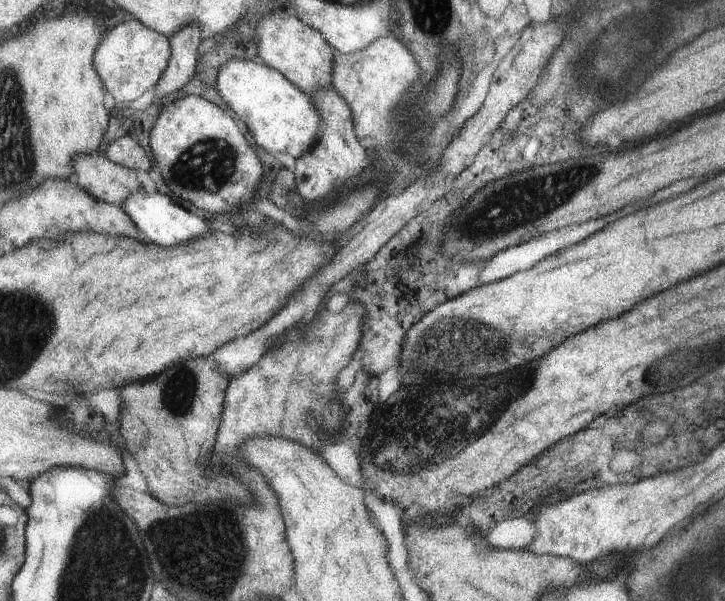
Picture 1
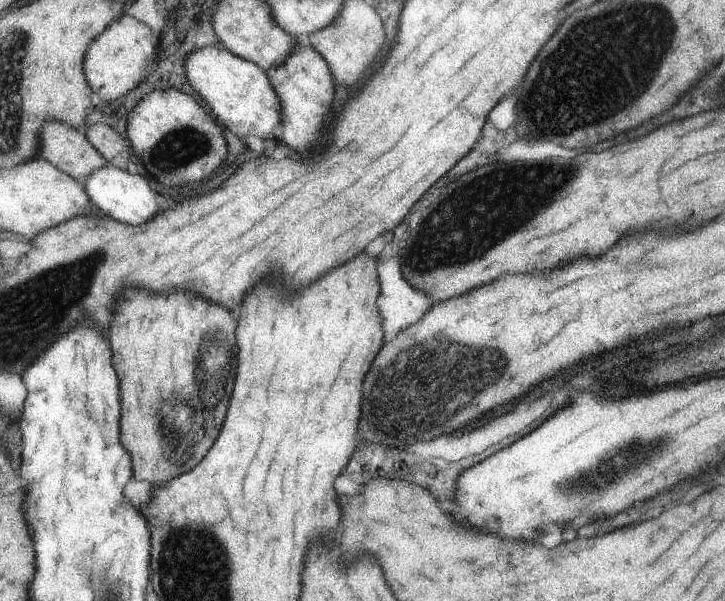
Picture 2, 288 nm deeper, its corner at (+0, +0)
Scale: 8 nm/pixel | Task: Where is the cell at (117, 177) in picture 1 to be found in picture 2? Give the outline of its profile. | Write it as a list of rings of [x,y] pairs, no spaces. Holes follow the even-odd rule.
[[[65,122],[45,124],[41,158],[53,162],[59,170],[83,182],[87,182],[95,172],[111,164],[97,150],[85,130],[73,128]]]

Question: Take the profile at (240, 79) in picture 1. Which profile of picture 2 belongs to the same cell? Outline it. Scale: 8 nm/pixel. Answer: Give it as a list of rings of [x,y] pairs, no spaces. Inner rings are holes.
[[[209,46],[189,56],[187,72],[191,86],[199,92],[201,98],[207,100],[219,122],[239,138],[257,136],[267,140],[273,136],[275,128],[283,126],[283,98],[279,96],[275,82],[263,66],[245,60],[223,46]]]

